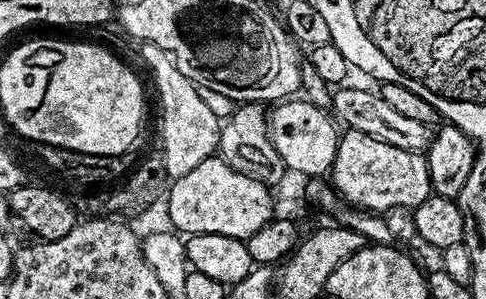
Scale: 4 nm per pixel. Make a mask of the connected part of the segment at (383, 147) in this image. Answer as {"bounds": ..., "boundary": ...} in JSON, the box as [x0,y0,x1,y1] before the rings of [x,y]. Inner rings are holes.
{"bounds":[330,128,433,214],"boundary":[[[352,128],[339,136],[339,144],[333,150],[330,175],[330,183],[348,205],[376,214],[387,214],[390,208],[399,207],[413,210],[433,194],[427,157],[423,152],[389,146],[389,142],[381,142]]]}

